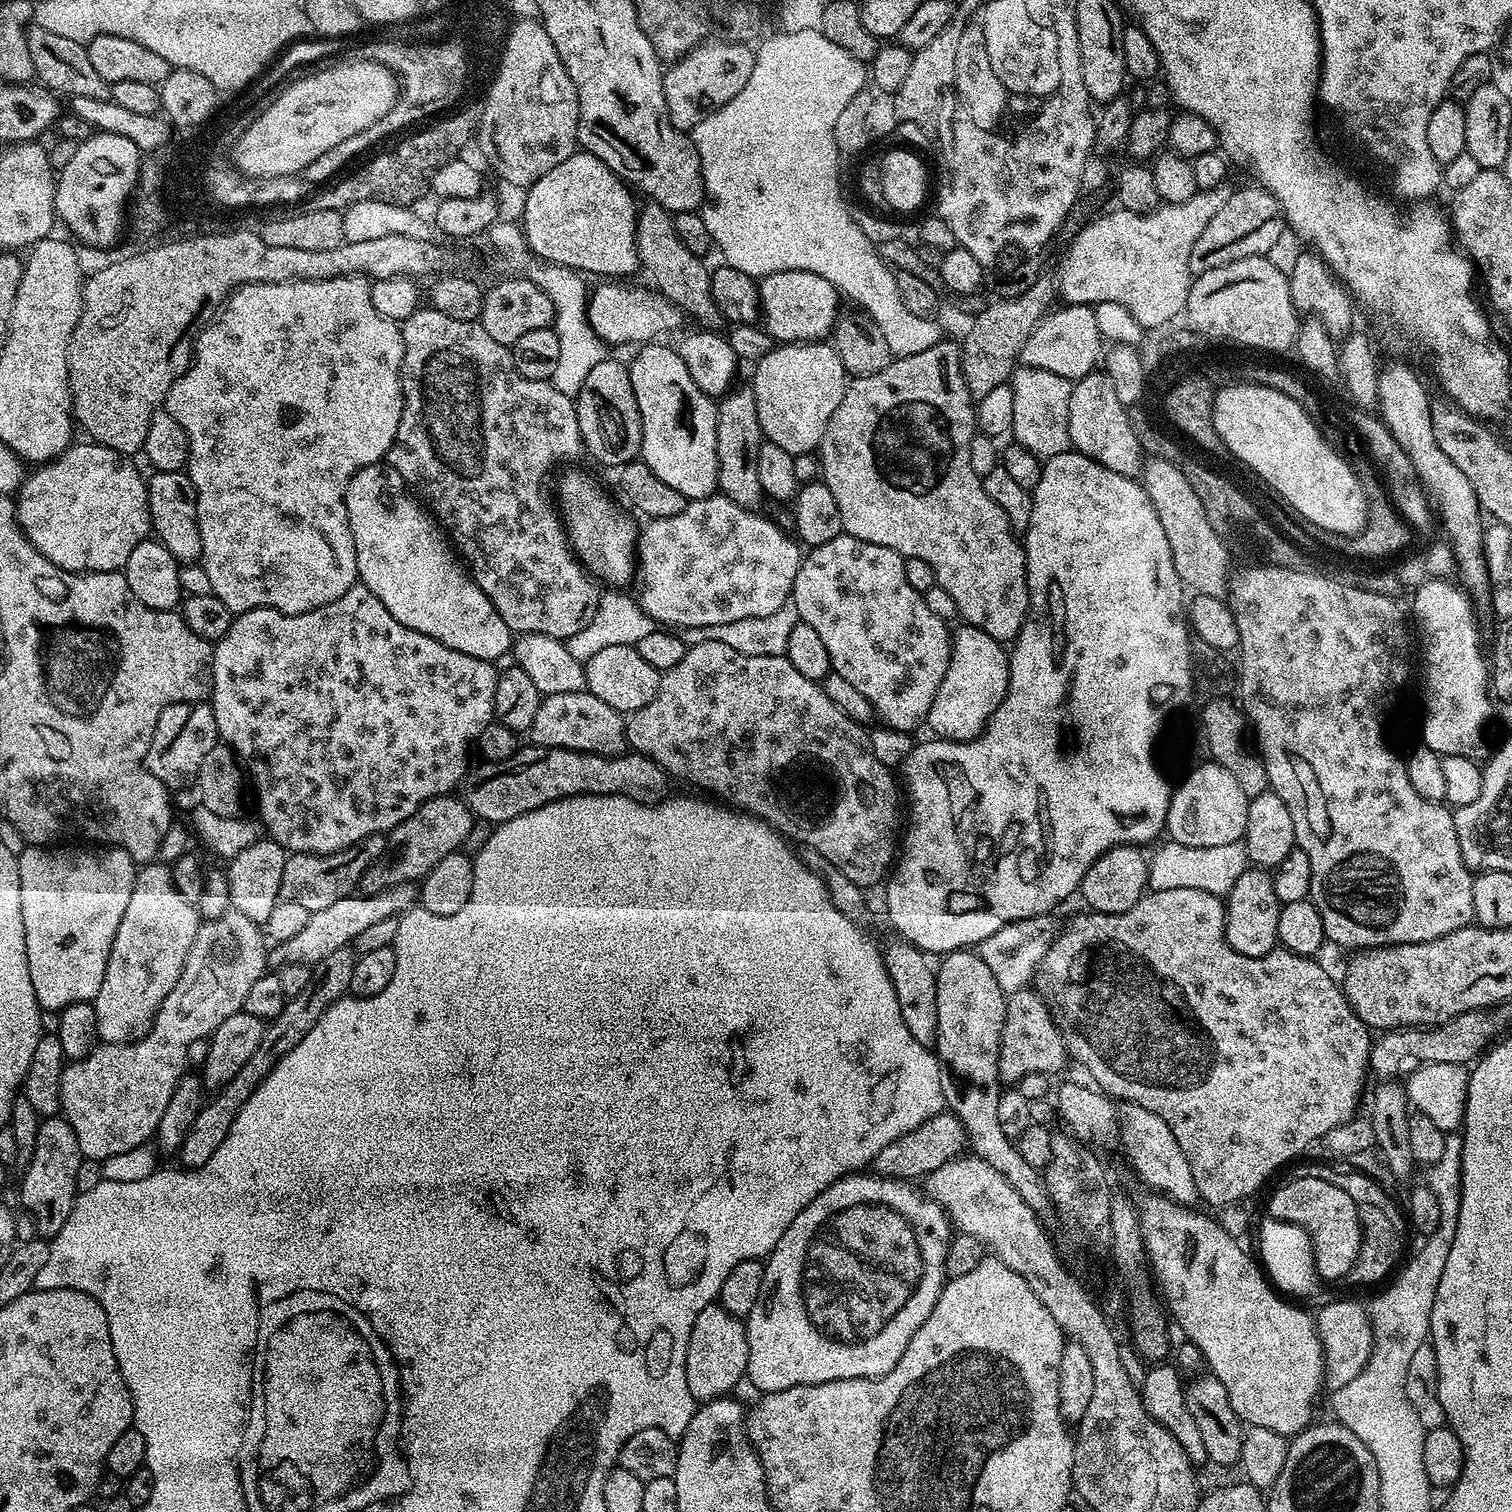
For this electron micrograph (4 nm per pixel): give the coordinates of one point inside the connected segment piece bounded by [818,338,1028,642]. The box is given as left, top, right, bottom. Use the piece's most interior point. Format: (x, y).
(896, 454)

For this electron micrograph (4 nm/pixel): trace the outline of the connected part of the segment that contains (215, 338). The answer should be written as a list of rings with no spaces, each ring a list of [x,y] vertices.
[[[359,274],[338,276],[329,280],[291,280],[290,282],[243,284],[242,287],[237,288],[228,297],[224,307],[220,309],[215,319],[201,328],[200,335],[194,341],[192,364],[176,379],[174,386],[170,386],[168,396],[164,399],[162,408],[163,411],[170,414],[170,418],[174,418],[174,422],[178,422],[178,426],[182,426],[182,430],[186,430],[186,438],[188,439],[188,466],[186,471],[188,477],[192,479],[192,485],[196,488],[198,530],[202,534],[202,554],[200,555],[199,563],[206,570],[206,578],[210,578],[212,595],[217,596],[222,602],[226,602],[226,606],[232,613],[249,612],[255,608],[273,608],[282,614],[306,614],[310,610],[325,608],[330,602],[342,598],[342,594],[346,594],[346,590],[350,590],[350,586],[357,583],[354,538],[350,534],[350,522],[346,514],[346,502],[344,499],[346,498],[346,490],[350,486],[350,478],[354,478],[357,470],[370,466],[371,464],[379,464],[387,457],[388,451],[392,449],[394,438],[398,434],[398,422],[402,422],[404,395],[402,394],[402,386],[400,385],[400,367],[402,366],[402,358],[404,357],[404,342],[400,329],[401,325],[397,321],[386,318],[378,312],[372,301],[372,284],[370,283],[369,277]]]

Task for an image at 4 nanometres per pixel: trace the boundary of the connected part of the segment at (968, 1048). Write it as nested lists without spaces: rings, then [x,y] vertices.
[[[961,950],[947,953],[944,960],[936,968],[936,985],[938,986],[938,1034],[934,1051],[940,1061],[940,1082],[944,1095],[944,1106],[960,1120],[967,1132],[970,1148],[975,1155],[981,1156],[1018,1194],[1022,1194],[1022,1202],[1030,1206],[1037,1214],[1044,1214],[1052,1208],[1052,1200],[1048,1197],[1048,1188],[1044,1184],[1041,1169],[1032,1168],[1026,1158],[1022,1158],[1019,1147],[1009,1137],[1004,1135],[1002,1126],[998,1122],[998,1102],[1002,1091],[1002,1081],[998,1074],[998,1054],[1000,1053],[1000,1039],[1002,1026],[1008,1001],[1002,986],[998,986],[998,978],[994,978],[990,966],[982,962],[982,958],[975,951]]]

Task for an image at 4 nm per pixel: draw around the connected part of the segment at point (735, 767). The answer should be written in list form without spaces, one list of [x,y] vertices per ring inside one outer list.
[[[704,641],[697,645],[688,647],[686,658],[678,662],[670,670],[666,670],[660,677],[658,694],[642,710],[631,713],[626,720],[626,740],[631,751],[640,752],[646,758],[658,762],[669,777],[685,780],[688,784],[697,784],[700,788],[705,788],[708,792],[713,792],[716,796],[721,796],[725,800],[725,805],[739,810],[744,814],[751,814],[755,819],[764,821],[771,826],[781,836],[789,841],[797,840],[800,846],[812,848],[830,866],[842,870],[850,882],[854,882],[862,889],[871,889],[871,884],[876,884],[885,879],[886,873],[893,867],[894,853],[898,848],[898,832],[896,827],[902,824],[902,792],[896,789],[896,780],[893,773],[878,758],[874,758],[874,750],[868,741],[868,732],[865,731],[857,721],[853,720],[847,712],[838,710],[830,698],[826,698],[823,687],[817,681],[806,678],[790,666],[787,655],[774,657],[748,657],[739,653],[731,646],[726,646],[720,641]]]

